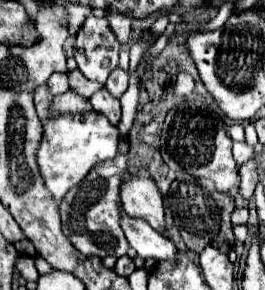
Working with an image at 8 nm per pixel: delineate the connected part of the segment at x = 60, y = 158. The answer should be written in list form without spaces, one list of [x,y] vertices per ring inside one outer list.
[[[41,85],[35,91],[35,109],[43,123],[43,141],[37,153],[37,161],[41,167],[41,175],[45,181],[45,187],[51,191],[55,201],[59,201],[71,187],[75,187],[97,163],[113,159],[117,155],[117,143],[119,143],[119,129],[107,121],[101,113],[85,113],[85,119],[81,119],[79,113],[75,115],[61,115],[61,117],[49,117],[49,105],[51,95],[45,85]]]

